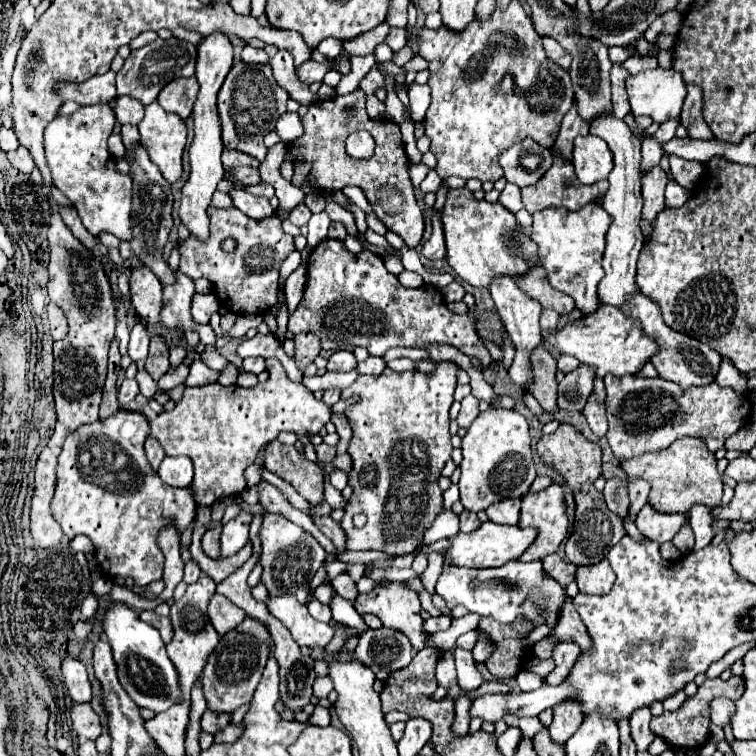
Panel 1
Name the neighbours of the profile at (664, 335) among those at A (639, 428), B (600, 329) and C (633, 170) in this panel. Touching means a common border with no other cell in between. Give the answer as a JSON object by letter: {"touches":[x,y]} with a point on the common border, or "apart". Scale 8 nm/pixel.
{"A":{"touches":[680,386]},"B":{"touches":[643,331]},"C":{"touches":[630,300]}}

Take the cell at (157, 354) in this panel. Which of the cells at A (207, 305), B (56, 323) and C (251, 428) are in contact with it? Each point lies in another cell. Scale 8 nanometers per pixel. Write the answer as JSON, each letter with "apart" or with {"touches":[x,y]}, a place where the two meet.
{"A":"apart","B":"apart","C":"apart"}

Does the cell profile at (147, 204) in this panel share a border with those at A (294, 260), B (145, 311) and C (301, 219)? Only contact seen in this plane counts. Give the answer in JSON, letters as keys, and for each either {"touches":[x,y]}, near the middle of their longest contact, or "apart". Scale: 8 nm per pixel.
{"A":"apart","B":{"touches":[153,272]},"C":"apart"}

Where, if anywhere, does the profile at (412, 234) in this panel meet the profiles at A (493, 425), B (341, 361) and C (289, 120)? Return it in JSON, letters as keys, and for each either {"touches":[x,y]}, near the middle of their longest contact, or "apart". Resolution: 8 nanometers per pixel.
{"A":"apart","B":"apart","C":{"touches":[302,132]}}

